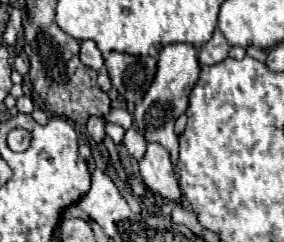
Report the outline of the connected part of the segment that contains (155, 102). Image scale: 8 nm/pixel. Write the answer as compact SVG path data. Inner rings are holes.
M171 44L163 48L159 54L155 80L147 90L147 94L143 96L143 102L133 112L135 128L139 130L139 134L143 134L147 142L157 142L163 148L167 148L173 164L177 164L177 156L179 156L179 144L177 144L177 134L173 132L173 124L187 110L189 94L197 84L199 70L201 68L197 60L197 50L191 44Z

